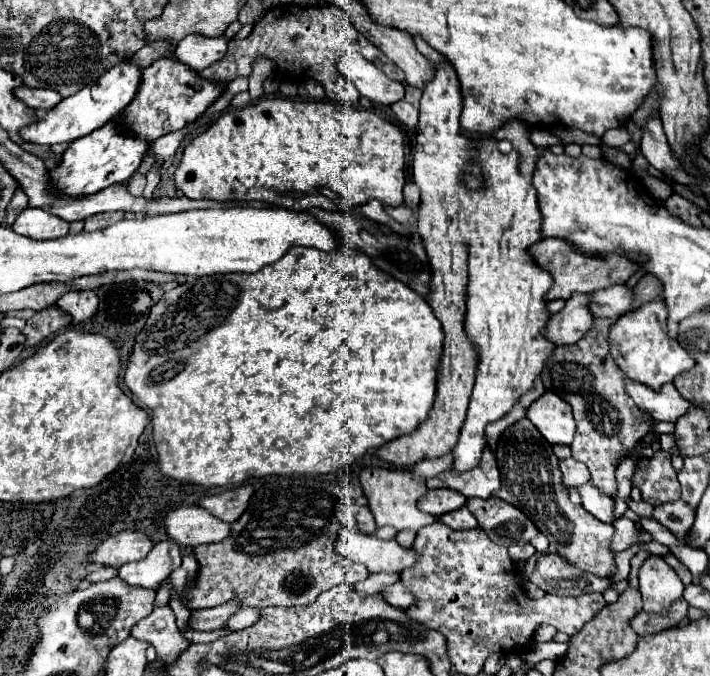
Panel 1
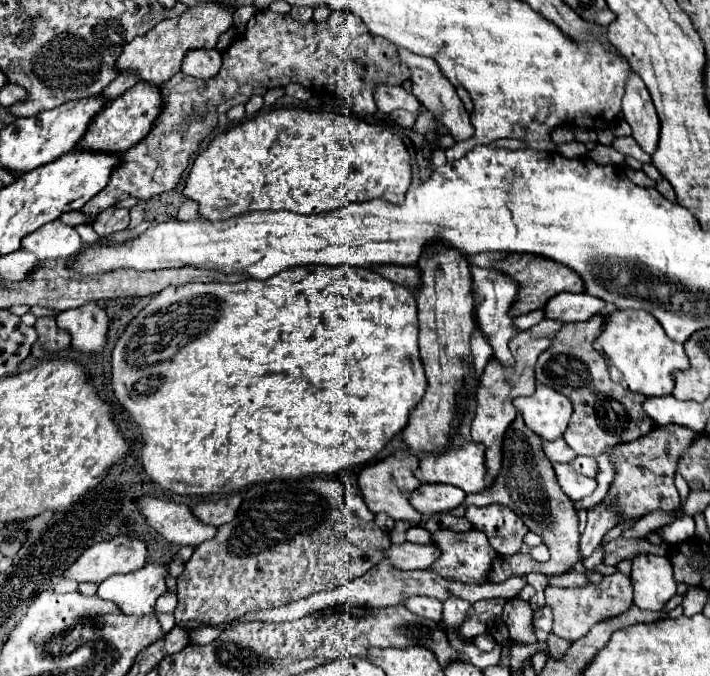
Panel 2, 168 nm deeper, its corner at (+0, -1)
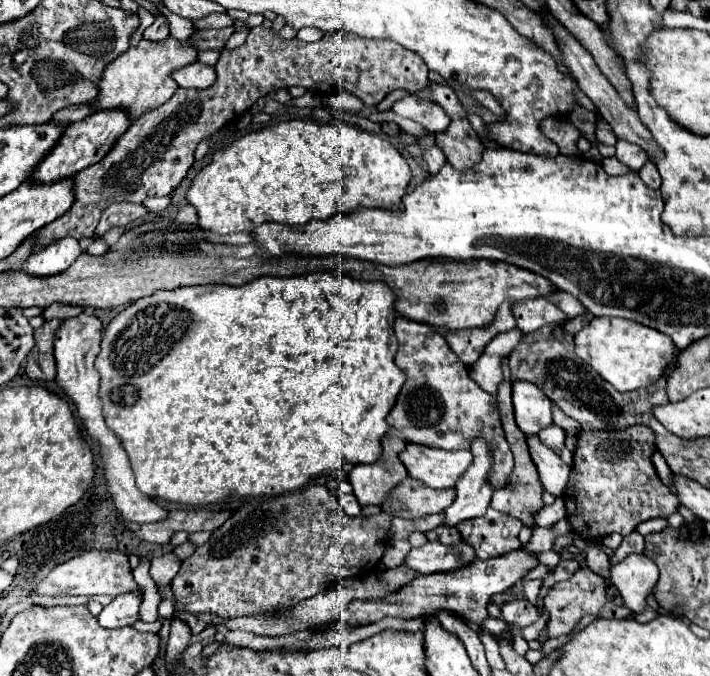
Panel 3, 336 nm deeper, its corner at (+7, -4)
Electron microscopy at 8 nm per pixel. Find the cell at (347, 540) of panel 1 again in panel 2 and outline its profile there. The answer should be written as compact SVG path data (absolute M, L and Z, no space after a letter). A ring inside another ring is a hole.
M390 544L386 550L388 560L402 570L418 570L418 568L430 568L440 558L440 548L436 544Z

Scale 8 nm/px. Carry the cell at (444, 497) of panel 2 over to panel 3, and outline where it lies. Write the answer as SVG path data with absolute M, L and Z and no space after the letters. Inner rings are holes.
M403 479L383 501L383 511L403 519L417 519L431 513L441 513L455 501L455 489L431 489L417 479Z

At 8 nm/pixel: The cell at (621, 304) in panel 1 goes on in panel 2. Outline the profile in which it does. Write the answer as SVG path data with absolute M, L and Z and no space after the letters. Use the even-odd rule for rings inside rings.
M562 292L562 294L556 294L554 300L548 300L542 310L544 310L544 318L550 318L550 320L580 322L580 320L590 320L590 316L598 314L598 310L602 308L604 308L604 302L598 300L596 296L588 296L584 292L580 294Z

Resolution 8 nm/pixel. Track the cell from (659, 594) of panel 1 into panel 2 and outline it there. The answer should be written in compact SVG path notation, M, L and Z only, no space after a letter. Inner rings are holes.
M638 554L632 560L630 580L634 586L634 604L642 610L658 612L676 594L670 560L654 554Z

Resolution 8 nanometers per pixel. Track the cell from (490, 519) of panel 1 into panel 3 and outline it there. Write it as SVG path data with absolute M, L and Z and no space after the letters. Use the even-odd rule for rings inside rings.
M491 507L483 517L459 523L461 537L473 545L479 559L491 559L521 549L517 539L521 527L523 523L519 519L499 513Z

